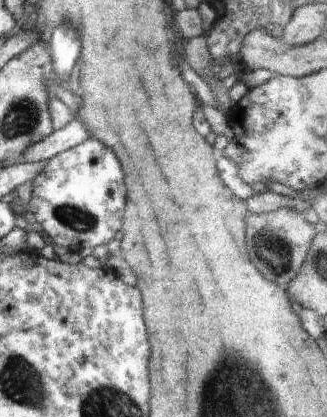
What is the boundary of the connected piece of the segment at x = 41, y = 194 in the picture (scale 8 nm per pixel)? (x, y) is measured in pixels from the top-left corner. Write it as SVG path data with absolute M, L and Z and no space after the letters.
M88 139L68 150L58 153L48 160L47 166L34 179L33 190L27 209L34 214L34 220L42 230L54 240L54 244L64 248L94 248L108 244L122 230L122 216L126 206L126 186L124 170L118 164L118 158L110 148L106 148L98 139Z

